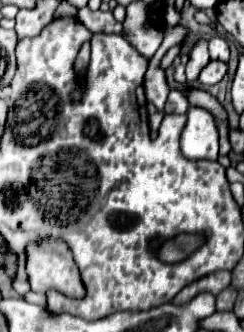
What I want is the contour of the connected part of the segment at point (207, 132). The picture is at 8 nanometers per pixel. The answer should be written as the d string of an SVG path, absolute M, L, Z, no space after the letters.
M190 106L180 148L190 160L218 160L218 128L208 110Z

